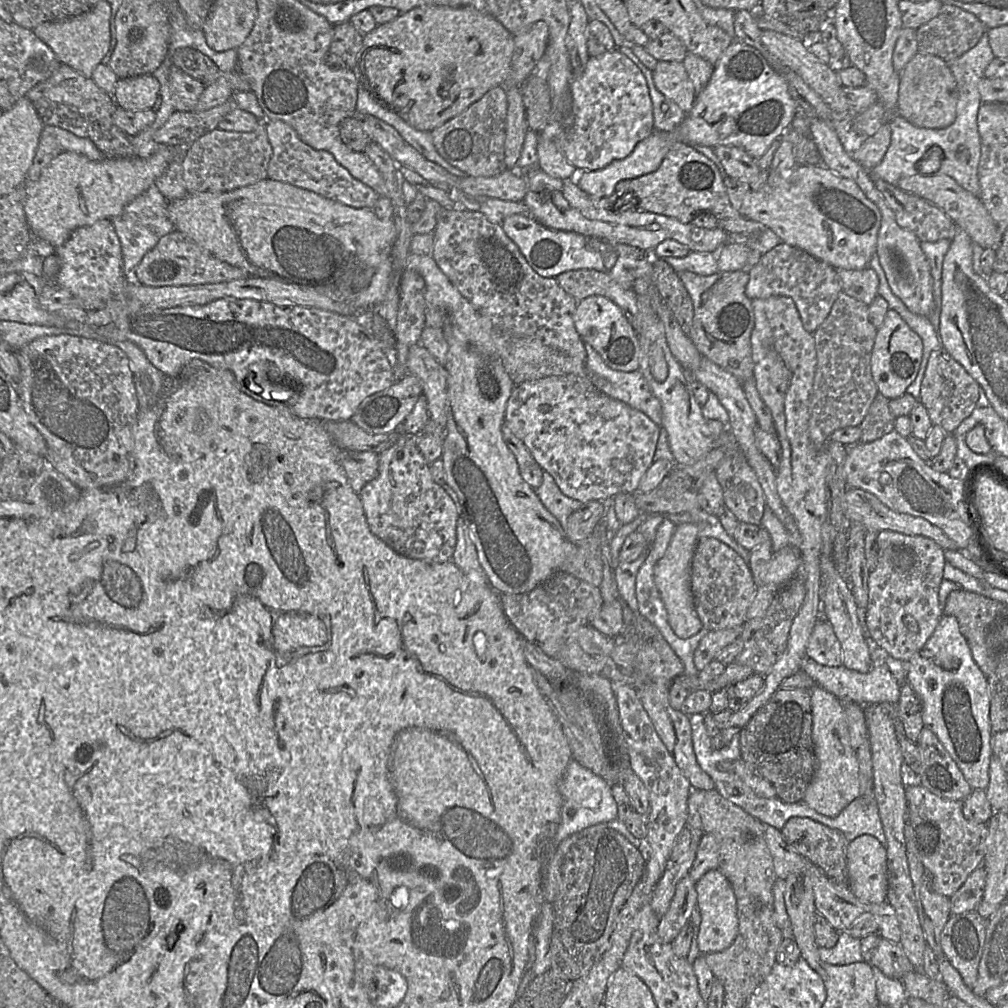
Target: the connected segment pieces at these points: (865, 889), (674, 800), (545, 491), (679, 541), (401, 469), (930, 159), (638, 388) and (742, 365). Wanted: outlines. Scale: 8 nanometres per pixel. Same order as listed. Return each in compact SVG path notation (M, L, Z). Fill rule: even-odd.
M861 835L847 846L847 879L854 895L866 903L881 903L887 895L887 853L872 835Z
M615 684L614 694L630 755L631 767L649 792L650 810L646 816L645 865L643 878L661 878L671 864L671 851L688 820L688 799L692 787L677 766L673 756L658 736L655 727L643 707L637 689L628 684Z
M545 471L542 483L535 492L545 508L560 522L564 531L568 517L583 504L563 494L553 477Z
M677 525L667 550L654 567L654 582L667 610L669 624L673 632L682 639L692 637L703 628L691 592L691 563L698 540L697 525Z
M402 433L390 448L379 453L378 475L361 490L369 527L395 552L420 561L452 561L459 513L442 486L433 481L429 464L417 447L420 433Z
M986 33L969 51L958 58L948 61L948 66L956 81L956 118L947 128L918 128L901 115L894 115L890 121L891 142L882 161L871 171L871 177L877 177L889 184L896 183L905 176L921 173L930 175L935 172L952 177L960 186L972 194L979 193L978 166L981 156L981 140L978 132L978 112L983 104L978 91L978 83L984 77L984 71L995 59ZM963 150L957 157L956 153Z
M585 344L585 348L586 370L588 374L594 376L591 379L594 386L604 394L643 412L661 426L661 403L652 393L643 375L638 370L633 372L613 370L604 363L590 344Z
M686 271L678 275L693 303L694 315L688 336L697 350L703 358L734 375L741 383L753 379L750 336L754 327L754 314L752 300L745 295L748 273L717 272L701 276Z

